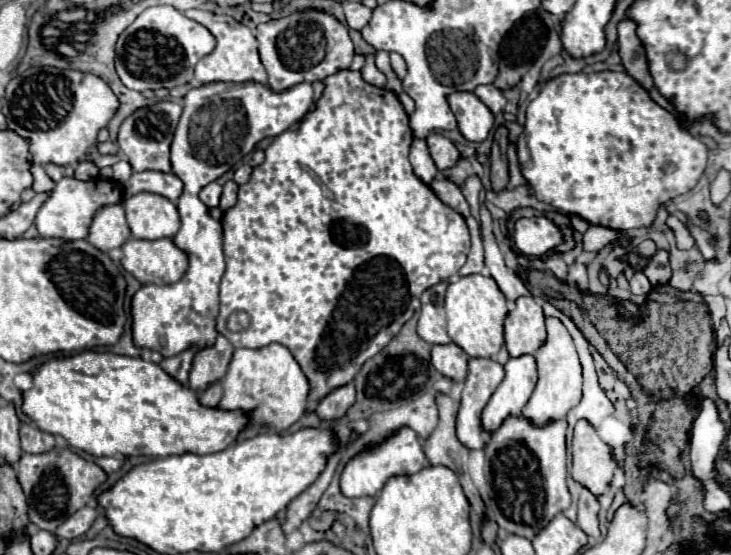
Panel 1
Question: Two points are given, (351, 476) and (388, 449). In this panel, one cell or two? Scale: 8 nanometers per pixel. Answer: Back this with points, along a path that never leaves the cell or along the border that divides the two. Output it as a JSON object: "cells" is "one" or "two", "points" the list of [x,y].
{"cells":"one","points":[[358,474]]}

